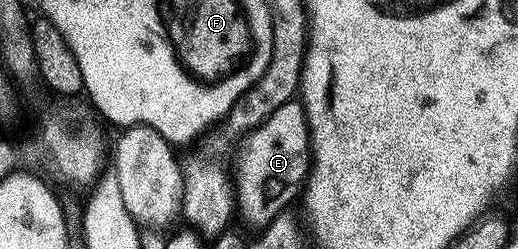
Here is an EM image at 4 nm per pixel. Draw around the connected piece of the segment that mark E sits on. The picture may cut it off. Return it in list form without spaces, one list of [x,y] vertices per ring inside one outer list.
[[[296,99],[288,100],[257,128],[252,128],[236,145],[237,157],[231,168],[231,187],[235,193],[235,212],[253,230],[260,230],[278,213],[298,199],[309,172],[309,128],[305,112]]]

